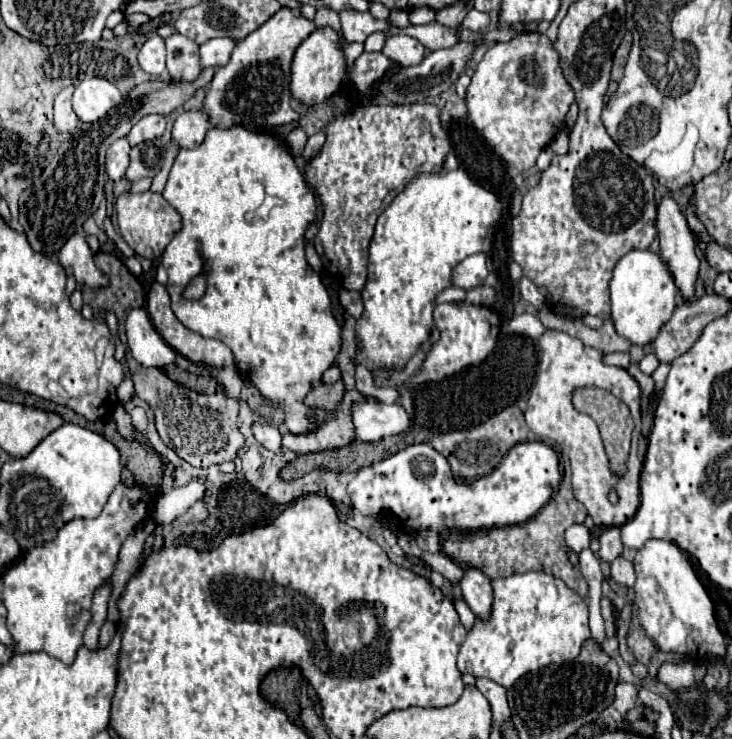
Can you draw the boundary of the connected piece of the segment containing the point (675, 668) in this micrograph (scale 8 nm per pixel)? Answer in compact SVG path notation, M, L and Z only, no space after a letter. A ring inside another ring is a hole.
M665 662L661 664L659 672L657 672L657 682L665 684L669 690L687 690L691 688L693 684L697 684L699 680L703 680L705 676L705 666L703 664L671 664L671 662ZM693 666L695 666L695 672L693 672Z

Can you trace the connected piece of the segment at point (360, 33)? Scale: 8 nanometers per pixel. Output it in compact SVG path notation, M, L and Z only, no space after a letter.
M343 10L341 16L341 28L347 42L365 42L365 38L373 32L385 32L391 25L387 20L375 20L369 12L355 12L355 10Z

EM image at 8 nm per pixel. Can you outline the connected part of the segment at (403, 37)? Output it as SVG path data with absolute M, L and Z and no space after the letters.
M395 34L395 36L387 36L381 52L399 66L415 66L423 60L425 48L423 44L419 44L419 40L407 34Z

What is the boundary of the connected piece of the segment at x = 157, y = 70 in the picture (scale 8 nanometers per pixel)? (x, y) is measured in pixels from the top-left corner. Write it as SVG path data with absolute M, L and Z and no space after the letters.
M159 34L149 36L149 40L139 50L139 64L147 74L161 74L165 70L165 40Z

